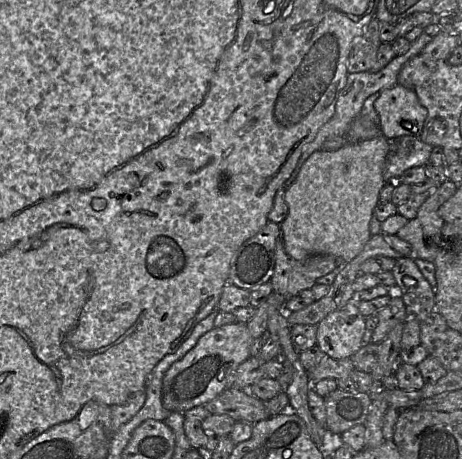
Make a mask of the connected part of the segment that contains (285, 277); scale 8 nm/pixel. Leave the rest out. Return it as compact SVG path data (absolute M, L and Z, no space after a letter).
M280 229L275 248L274 272L270 282L275 293L288 299L302 290L311 289L318 278L342 267L343 264L346 263L326 254L313 255L304 260L293 259L285 251Z

